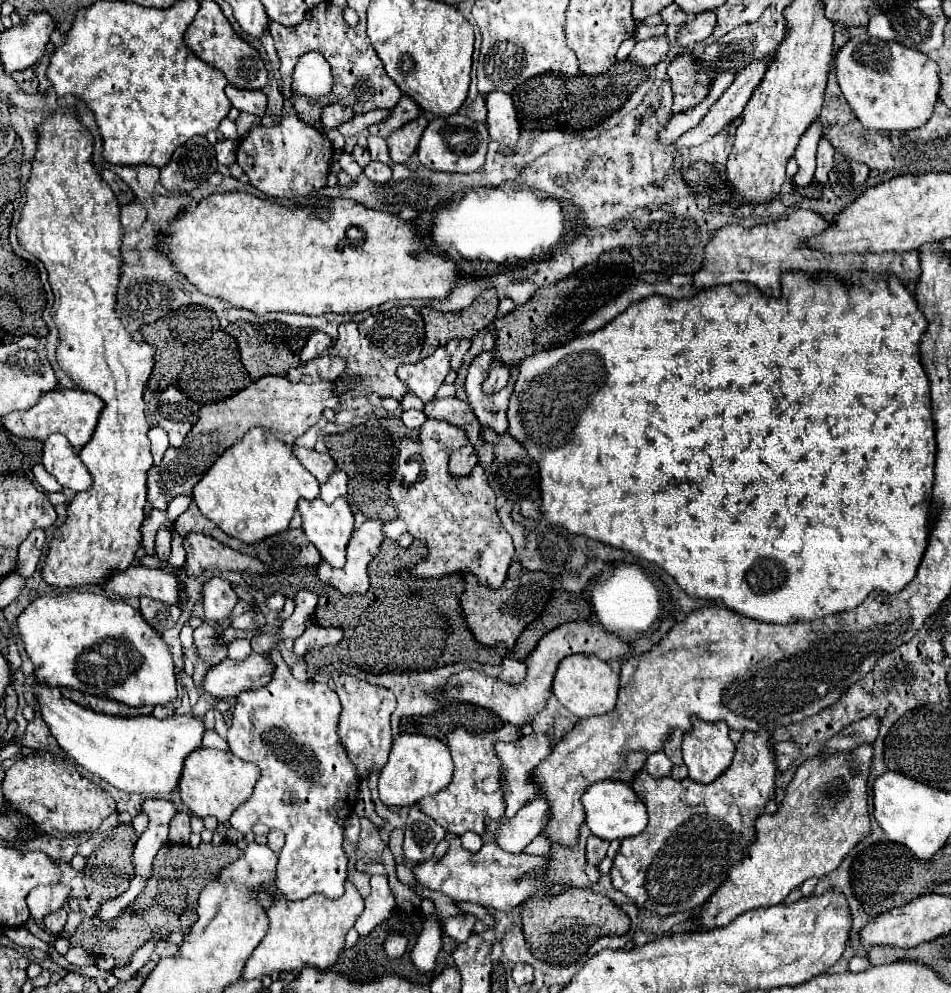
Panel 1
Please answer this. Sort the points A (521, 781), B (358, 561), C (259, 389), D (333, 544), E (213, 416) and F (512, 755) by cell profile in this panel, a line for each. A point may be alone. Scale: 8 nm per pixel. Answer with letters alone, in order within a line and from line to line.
A F
B
C E
D

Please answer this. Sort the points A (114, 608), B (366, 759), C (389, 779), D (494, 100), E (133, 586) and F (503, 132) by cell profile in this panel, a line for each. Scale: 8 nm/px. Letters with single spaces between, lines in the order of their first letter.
A
B
C
D F
E

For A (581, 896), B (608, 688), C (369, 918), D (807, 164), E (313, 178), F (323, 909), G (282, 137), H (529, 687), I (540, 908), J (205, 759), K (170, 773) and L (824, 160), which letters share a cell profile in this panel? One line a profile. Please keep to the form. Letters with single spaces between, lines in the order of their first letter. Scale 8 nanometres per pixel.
A I
B
C
D
E G
F
H
J
K
L

